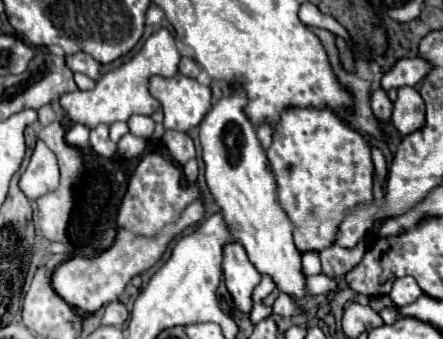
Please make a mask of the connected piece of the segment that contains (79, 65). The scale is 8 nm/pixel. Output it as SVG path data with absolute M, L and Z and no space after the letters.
M80 51L76 55L68 55L66 61L68 61L68 65L70 65L70 69L74 73L84 73L84 75L88 75L94 81L98 81L100 75L102 75L100 73L100 63L94 57L90 57L88 53L82 53Z

